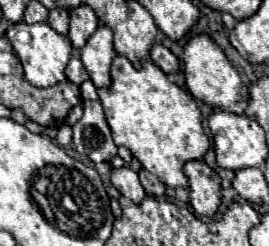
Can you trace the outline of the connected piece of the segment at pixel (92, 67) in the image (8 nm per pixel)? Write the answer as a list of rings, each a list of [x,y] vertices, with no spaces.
[[[107,25],[97,27],[97,31],[87,39],[87,43],[81,47],[81,63],[91,75],[91,81],[95,87],[109,87],[109,65],[115,57],[113,49],[113,31]]]

